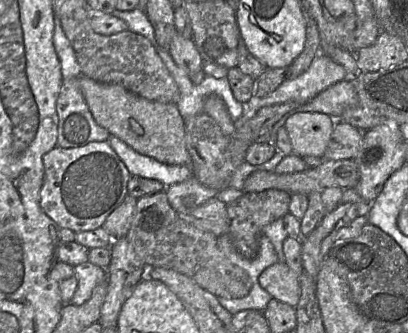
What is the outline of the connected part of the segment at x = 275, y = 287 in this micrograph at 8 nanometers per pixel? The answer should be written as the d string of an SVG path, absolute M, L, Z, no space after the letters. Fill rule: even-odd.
M276 262L260 275L261 286L277 300L296 308L299 302L300 286L298 277L286 262Z

